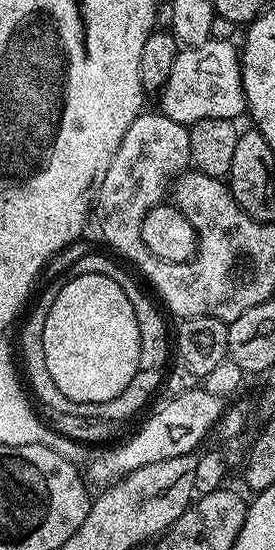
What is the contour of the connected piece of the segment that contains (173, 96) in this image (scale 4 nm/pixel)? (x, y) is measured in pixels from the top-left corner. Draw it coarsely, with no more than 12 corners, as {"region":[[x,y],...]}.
{"region":[[230,39],[184,47],[159,110],[191,125],[246,111]]}

